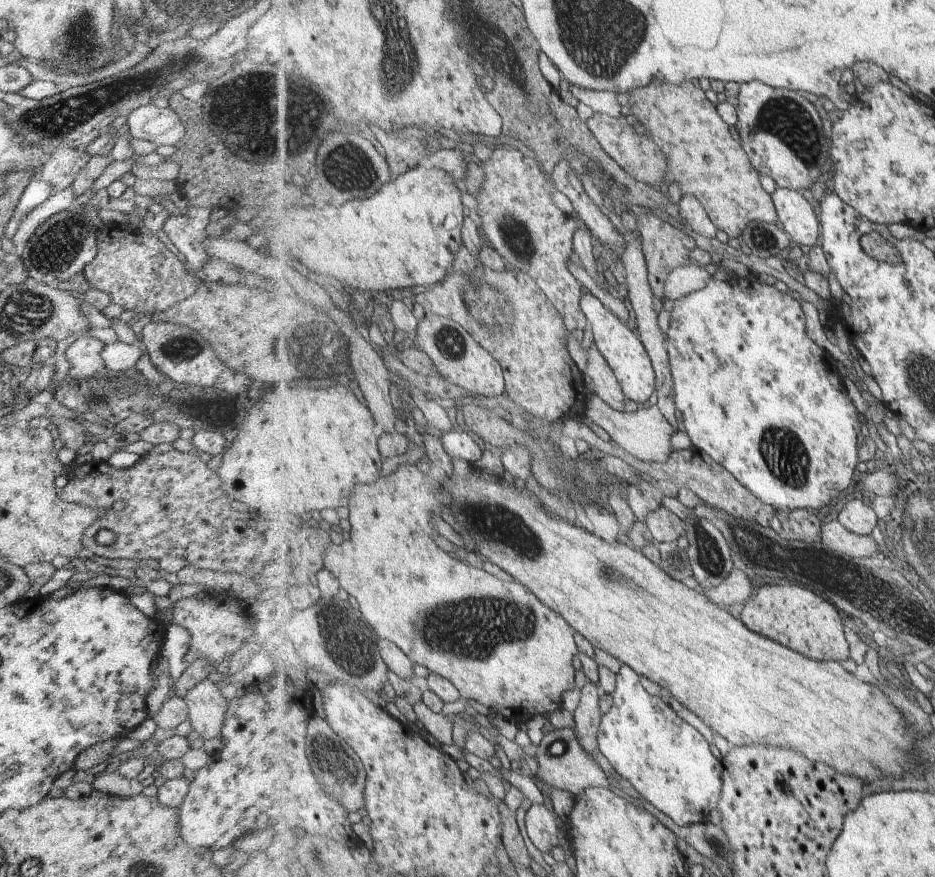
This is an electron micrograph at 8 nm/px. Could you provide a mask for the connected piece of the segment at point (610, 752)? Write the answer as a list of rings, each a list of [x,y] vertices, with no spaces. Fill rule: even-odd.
[[[622,664],[622,667],[620,668],[620,671],[617,674],[617,688],[615,688],[615,692],[613,692],[612,698],[613,698],[612,707],[609,708],[609,711],[606,714],[603,714],[601,716],[601,724],[599,724],[599,732],[597,732],[597,744],[599,744],[599,750],[608,761],[609,767],[611,767],[616,773],[618,773],[621,777],[625,778],[625,780],[631,783],[631,785],[633,785],[635,790],[639,790],[639,792],[641,792],[640,795],[647,802],[649,802],[653,806],[657,806],[657,808],[661,810],[661,816],[662,816],[662,812],[665,812],[665,814],[669,814],[669,816],[671,816],[671,818],[673,818],[673,820],[675,820],[675,822],[677,822],[679,826],[684,826],[684,827],[696,823],[708,823],[709,812],[711,812],[711,810],[715,808],[717,809],[717,806],[719,806],[719,802],[721,802],[721,790],[723,790],[723,770],[725,770],[725,768],[723,768],[722,759],[718,756],[713,746],[710,746],[709,742],[705,740],[706,737],[703,736],[703,734],[701,734],[699,730],[695,730],[695,728],[693,728],[691,724],[687,724],[687,722],[685,722],[685,720],[683,720],[683,718],[681,718],[681,716],[679,716],[679,714],[677,714],[677,712],[675,712],[675,710],[673,710],[673,708],[671,708],[669,704],[665,704],[665,702],[663,702],[663,700],[661,700],[661,698],[659,698],[658,696],[653,696],[653,694],[649,694],[649,692],[647,692],[647,690],[645,690],[645,688],[642,686],[640,675],[637,672],[635,672],[633,668],[630,668],[628,665]]]

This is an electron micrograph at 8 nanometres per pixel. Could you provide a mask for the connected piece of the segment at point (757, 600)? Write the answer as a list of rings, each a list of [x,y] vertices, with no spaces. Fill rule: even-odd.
[[[797,584],[758,588],[742,610],[742,622],[756,634],[767,636],[808,658],[823,661],[849,660],[851,651],[843,618],[827,598]]]

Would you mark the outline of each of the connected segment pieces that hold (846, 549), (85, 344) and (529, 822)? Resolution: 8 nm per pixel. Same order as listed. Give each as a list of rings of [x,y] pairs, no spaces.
[[[826,520],[822,524],[822,544],[828,553],[843,554],[850,559],[872,559],[880,544],[873,536],[857,535],[841,525],[839,520]]]
[[[89,336],[79,337],[65,350],[65,361],[70,365],[66,378],[85,379],[93,377],[97,372],[104,372],[104,364],[99,356],[103,344]]]
[[[527,804],[523,806],[524,824],[531,843],[547,857],[559,844],[561,822],[556,812],[549,810],[545,804]]]

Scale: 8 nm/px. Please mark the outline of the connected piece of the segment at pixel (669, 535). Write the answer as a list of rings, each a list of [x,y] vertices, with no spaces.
[[[664,505],[648,512],[645,516],[645,524],[648,526],[656,544],[675,542],[686,533],[686,526],[682,518]]]

